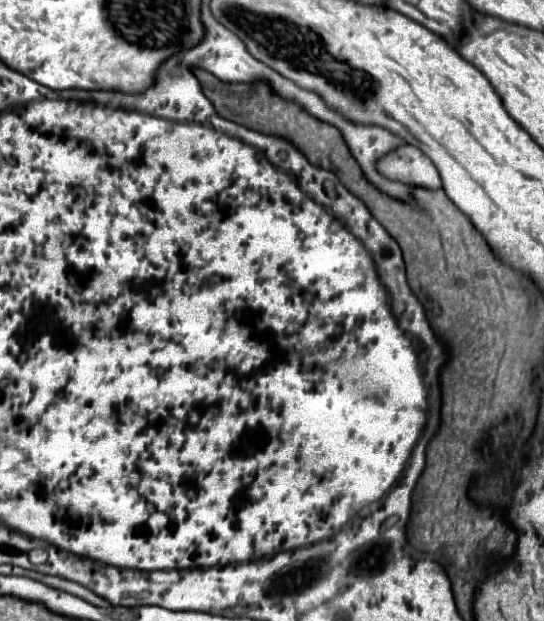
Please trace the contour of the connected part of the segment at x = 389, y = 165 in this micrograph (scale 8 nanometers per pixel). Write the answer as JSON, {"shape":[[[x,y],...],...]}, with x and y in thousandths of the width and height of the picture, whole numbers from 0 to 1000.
{"shape":[[[739,235],[695,261],[695,274],[724,290],[735,290],[746,300],[776,303],[813,303],[801,267],[787,251],[779,251],[761,235]]]}

